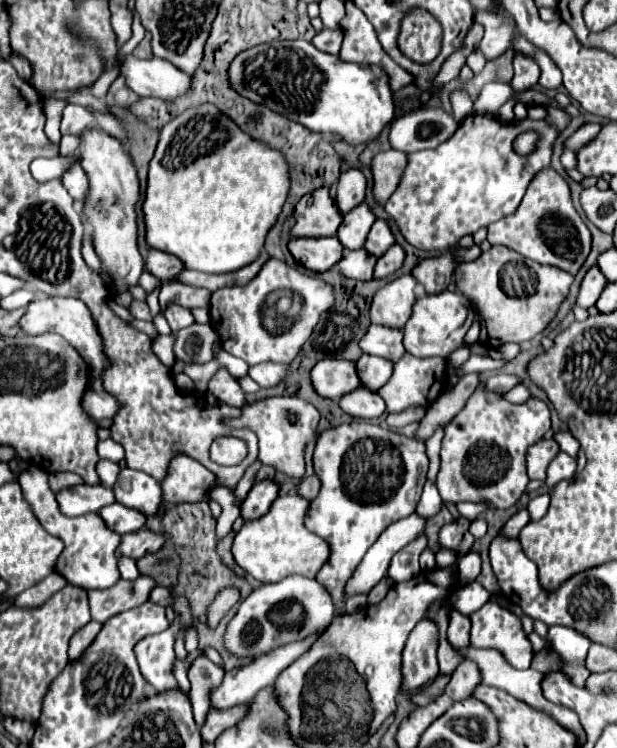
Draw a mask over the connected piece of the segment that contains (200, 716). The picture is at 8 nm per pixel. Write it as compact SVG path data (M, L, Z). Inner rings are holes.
M201 656L191 664L191 706L199 728L205 724L205 712L209 712L209 690L221 684L223 674L223 668L213 664L207 656Z

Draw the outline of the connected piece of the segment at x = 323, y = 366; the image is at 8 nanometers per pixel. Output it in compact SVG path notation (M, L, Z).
M325 358L317 362L311 370L311 380L317 394L331 400L339 400L343 394L349 394L361 386L355 362L337 358Z

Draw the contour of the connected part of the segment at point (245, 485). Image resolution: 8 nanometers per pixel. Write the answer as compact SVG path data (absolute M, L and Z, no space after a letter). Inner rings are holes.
M256 460L245 472L243 478L240 480L240 482L237 484L235 488L235 495L239 500L243 501L250 489L253 486L253 480L256 476L258 470L261 467L261 463L259 460Z

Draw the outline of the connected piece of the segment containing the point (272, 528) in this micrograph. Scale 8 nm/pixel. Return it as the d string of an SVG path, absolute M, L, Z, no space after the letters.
M299 494L279 496L265 516L257 520L245 520L233 542L233 556L237 564L255 580L265 584L279 582L281 578L291 574L315 578L319 568L329 558L329 544L305 528L303 518L309 506L311 502L307 498L301 498Z

